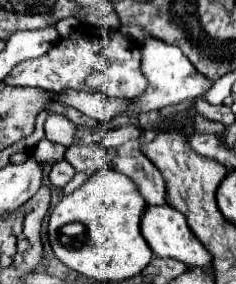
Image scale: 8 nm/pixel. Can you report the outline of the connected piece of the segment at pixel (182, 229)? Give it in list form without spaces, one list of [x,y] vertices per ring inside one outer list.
[[[169,204],[147,206],[143,216],[141,216],[141,232],[143,232],[143,238],[147,240],[147,244],[151,246],[153,256],[175,258],[175,260],[181,260],[187,266],[199,266],[199,268],[211,264],[209,252],[203,248],[203,244],[189,230],[189,226],[185,222],[185,216],[181,212],[177,212],[175,208],[171,208]]]

